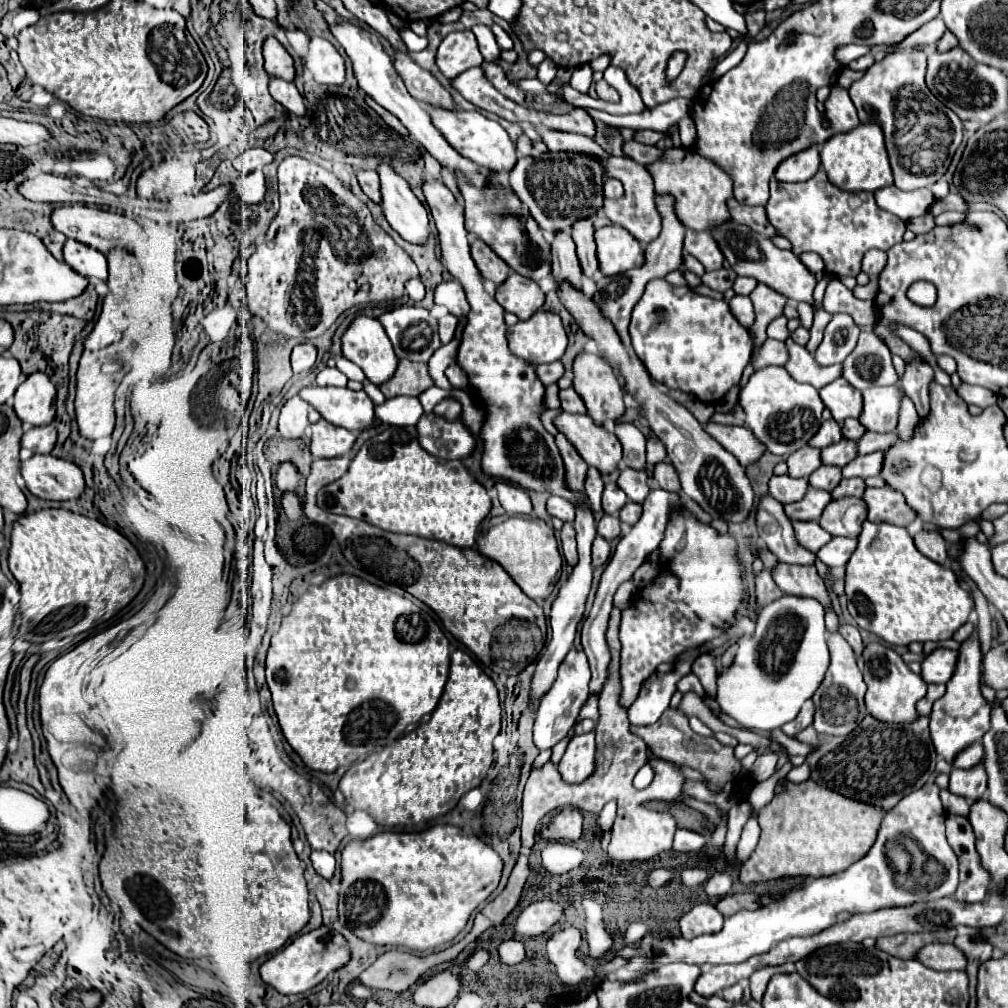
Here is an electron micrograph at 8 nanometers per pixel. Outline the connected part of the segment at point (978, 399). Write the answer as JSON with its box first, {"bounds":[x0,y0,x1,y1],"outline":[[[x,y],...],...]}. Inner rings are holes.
{"bounds":[955,382,997,408],"outline":[[[961,382],[961,386],[955,388],[955,390],[957,390],[959,398],[963,398],[967,404],[975,404],[975,406],[979,406],[979,408],[987,408],[987,406],[991,406],[991,404],[997,402],[995,394],[987,392],[985,388],[971,386],[971,384],[967,384],[967,382]]]}

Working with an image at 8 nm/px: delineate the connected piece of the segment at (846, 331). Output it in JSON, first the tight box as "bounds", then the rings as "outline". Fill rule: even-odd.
{"bounds":[813,314,859,366],"outline":[[[835,314],[835,318],[825,328],[825,338],[819,348],[813,352],[813,358],[819,366],[831,366],[843,362],[857,344],[859,328],[853,318],[847,314]]]}

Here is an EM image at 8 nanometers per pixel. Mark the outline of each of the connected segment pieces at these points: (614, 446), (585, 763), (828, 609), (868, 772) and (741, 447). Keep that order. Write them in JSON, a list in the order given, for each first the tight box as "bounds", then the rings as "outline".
[{"bounds":[555,412,623,476],"outline":[[[563,412],[555,418],[555,426],[571,440],[583,460],[601,472],[601,476],[619,474],[623,446],[613,432],[595,424],[587,414],[579,416]]]},{"bounds":[559,732,595,784],"outline":[[[587,732],[581,736],[575,734],[559,762],[559,772],[571,784],[583,782],[583,778],[591,774],[593,762],[595,762],[595,732]]]},{"bounds":[773,564,839,632],"outline":[[[779,564],[775,568],[773,580],[789,596],[815,598],[817,602],[821,602],[823,608],[825,608],[827,632],[837,632],[839,630],[839,616],[833,610],[827,586],[819,578],[815,566],[787,566],[787,564]]]},{"bounds":[797,716,937,812],"outline":[[[867,716],[857,730],[843,738],[829,738],[825,734],[817,736],[809,726],[797,734],[797,740],[813,748],[807,762],[811,766],[811,778],[819,786],[837,790],[839,794],[865,804],[873,804],[883,812],[889,812],[903,796],[909,794],[909,784],[911,792],[921,788],[937,764],[937,754],[929,738],[927,716],[921,716],[919,722],[913,722],[911,726],[887,726]]]},{"bounds":[705,422,765,466],"outline":[[[709,422],[705,424],[705,430],[743,466],[757,462],[765,452],[765,446],[755,438],[755,434],[747,426],[723,426]]]}]

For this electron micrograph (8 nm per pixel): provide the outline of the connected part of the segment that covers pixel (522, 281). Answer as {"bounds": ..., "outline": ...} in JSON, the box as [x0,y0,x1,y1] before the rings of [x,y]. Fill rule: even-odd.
{"bounds":[495,274,545,320],"outline":[[[509,274],[509,278],[497,286],[495,300],[511,314],[515,314],[519,320],[527,320],[531,314],[535,314],[543,302],[545,294],[541,288],[519,274]]]}

